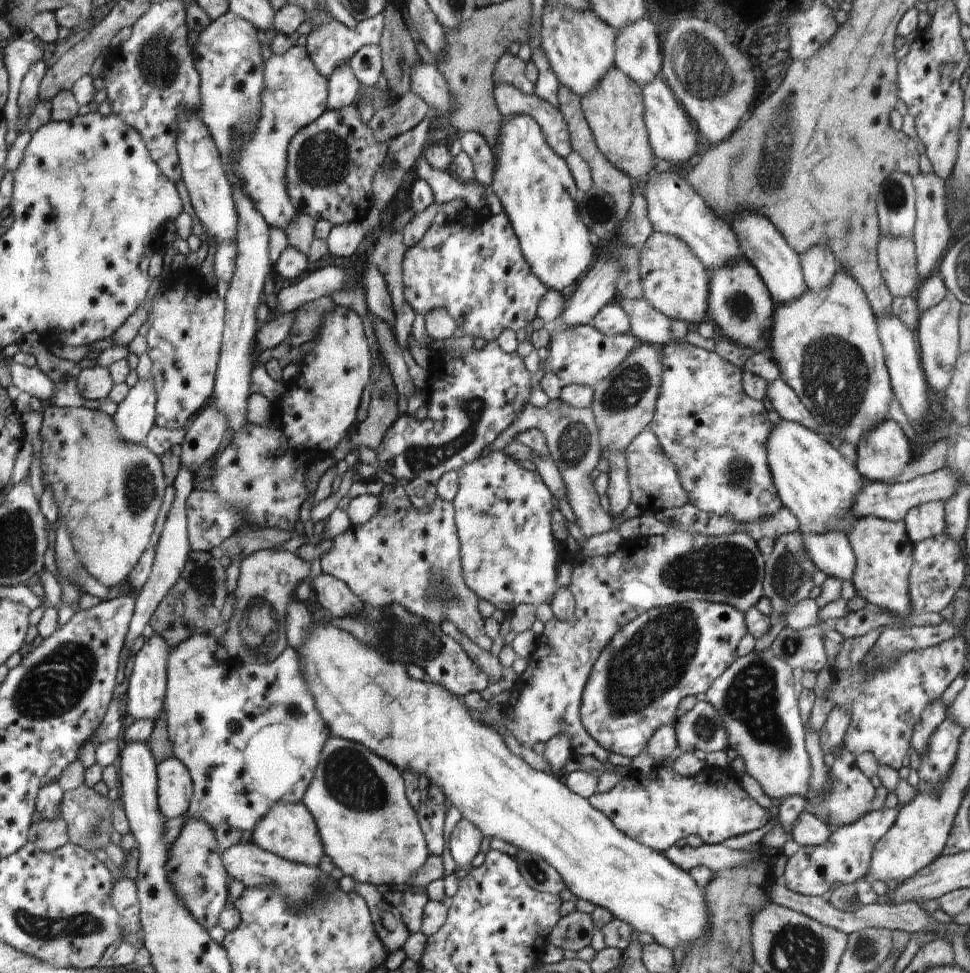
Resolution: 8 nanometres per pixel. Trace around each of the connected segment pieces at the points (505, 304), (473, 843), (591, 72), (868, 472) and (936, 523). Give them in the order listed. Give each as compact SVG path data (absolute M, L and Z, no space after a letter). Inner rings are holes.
M485 209L475 212L475 220L468 227L461 225L467 218L465 212L459 213L452 222L432 223L423 238L405 252L402 265L404 296L416 314L424 316L433 308L446 308L465 335L474 340L484 338L488 342L495 341L504 330L517 331L532 322L537 317L538 303L548 288L530 270L508 215L504 211L492 215ZM453 225L459 226L456 233L448 228Z
M460 818L454 825L450 838L448 850L450 850L454 862L459 868L462 868L468 866L474 860L474 856L480 850L480 843L484 836L472 822Z
M544 5L540 19L541 47L560 85L574 94L587 95L615 64L614 28L598 18L590 9L572 12L566 5Z
M885 418L875 429L870 429L864 438L858 442L857 460L854 462L857 471L868 481L890 483L892 479L903 473L904 467L914 458L913 445L904 435L902 428L896 421Z
M945 502L920 503L918 506L907 510L902 522L907 537L914 545L923 540L936 537L944 533Z

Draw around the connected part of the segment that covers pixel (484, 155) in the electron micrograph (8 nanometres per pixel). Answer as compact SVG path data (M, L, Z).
M466 131L459 140L462 145L461 150L472 161L475 180L482 186L489 187L495 169L495 158L492 148L481 134L474 131Z

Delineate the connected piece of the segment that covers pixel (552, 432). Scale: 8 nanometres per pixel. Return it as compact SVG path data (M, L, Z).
M560 399L551 400L544 408L532 406L529 402L523 408L518 418L490 445L492 451L502 450L507 444L515 440L524 430L538 428L546 438L546 444L552 460L558 466L562 480L566 486L566 498L580 532L587 540L594 534L602 534L612 528L613 517L599 505L599 495L594 490L594 483L590 474L596 468L601 456L599 434L595 423L595 416L590 407L572 408Z

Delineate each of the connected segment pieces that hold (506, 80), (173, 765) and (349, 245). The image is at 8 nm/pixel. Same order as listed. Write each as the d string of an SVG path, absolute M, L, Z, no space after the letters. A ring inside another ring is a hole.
M508 52L502 54L498 60L498 65L494 70L494 86L512 85L518 87L520 92L527 95L535 93L535 84L524 75L526 63L518 55Z
M172 756L159 764L159 803L164 818L186 816L192 798L190 771Z
M360 223L334 225L326 240L327 248L332 256L352 256L360 242L364 240L364 230Z

